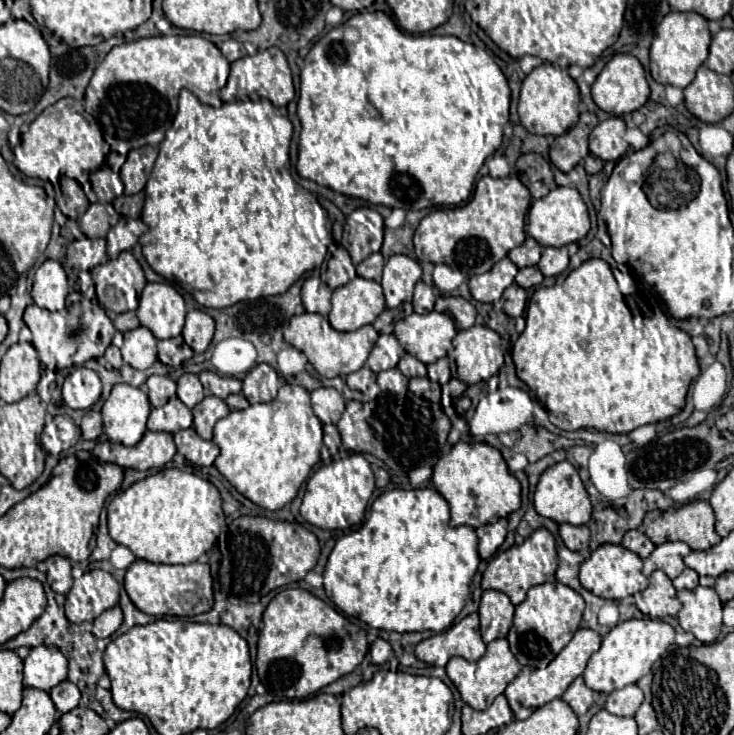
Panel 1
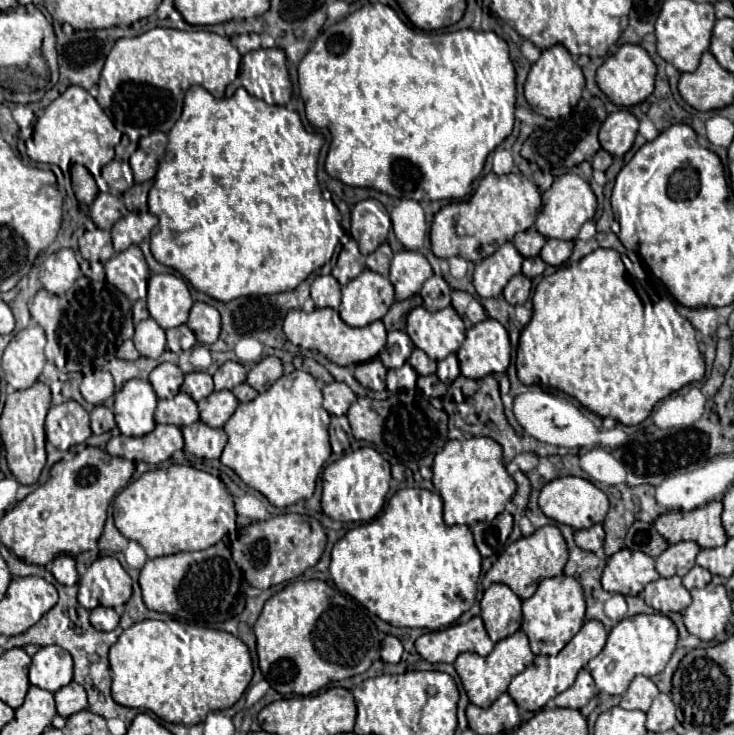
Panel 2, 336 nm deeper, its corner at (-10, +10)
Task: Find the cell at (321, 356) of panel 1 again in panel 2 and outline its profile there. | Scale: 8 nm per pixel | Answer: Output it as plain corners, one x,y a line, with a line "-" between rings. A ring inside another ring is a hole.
328,307
314,309
312,313
306,313
300,309
288,311
288,315
284,319
284,333
290,343
304,347
304,349
316,349
316,351
324,353
332,363
344,365
344,367
356,365
356,363
366,363
366,361
378,357
378,353
386,345
386,329
384,329
382,321
374,321
366,327
350,327
340,319
338,311
328,309

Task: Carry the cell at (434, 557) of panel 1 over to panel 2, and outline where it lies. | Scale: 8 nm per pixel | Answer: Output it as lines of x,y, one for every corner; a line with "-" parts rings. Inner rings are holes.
400,489
392,495
380,517
348,531
332,549
330,577
342,593
360,601
370,613
394,627
440,629
454,623
474,603
482,555
476,549
468,525
446,525
442,519
442,497
428,489

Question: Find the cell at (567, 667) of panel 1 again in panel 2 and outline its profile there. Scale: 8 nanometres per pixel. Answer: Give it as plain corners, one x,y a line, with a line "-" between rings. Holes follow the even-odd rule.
586,621
582,625
580,633
576,633
576,637
572,637
572,641
556,657
536,657
522,673
518,673
512,679
512,683
508,685
510,697
516,701
516,705
520,709
540,711
550,699
554,699
556,695
560,695
564,689
568,689
572,685
578,671
584,669
588,665
588,661
602,651
604,643
606,643
604,625
600,621

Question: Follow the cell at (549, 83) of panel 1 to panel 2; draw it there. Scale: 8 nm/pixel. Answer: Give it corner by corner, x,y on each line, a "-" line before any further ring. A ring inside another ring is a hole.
554,45
544,49
540,59
532,65
524,85
524,95
534,113
546,119
560,119
560,117
566,117
576,107
576,103
580,101
582,89
584,89
584,75
580,65
572,61
570,53
562,45

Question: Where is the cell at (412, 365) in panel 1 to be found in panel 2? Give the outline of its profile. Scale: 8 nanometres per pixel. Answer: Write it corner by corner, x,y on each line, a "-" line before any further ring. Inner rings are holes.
414,349
408,363
418,371
418,375
432,375
436,371
436,361
432,361
422,349

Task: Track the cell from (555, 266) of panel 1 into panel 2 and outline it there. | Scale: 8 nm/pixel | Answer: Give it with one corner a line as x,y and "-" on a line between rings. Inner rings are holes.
548,239
544,249
540,251
540,257
544,263
548,265
564,265
570,255
572,255
572,249
574,249
574,241
560,241
560,239

